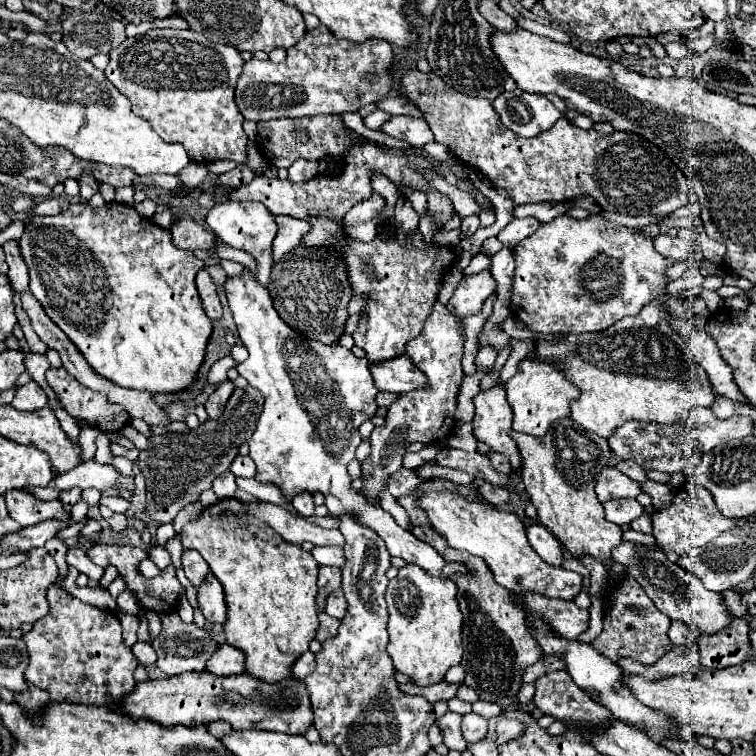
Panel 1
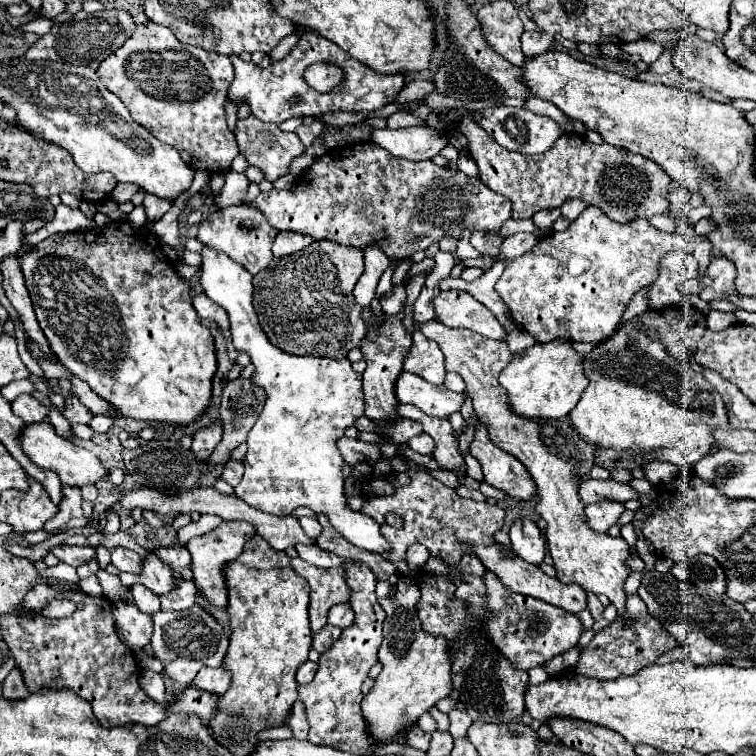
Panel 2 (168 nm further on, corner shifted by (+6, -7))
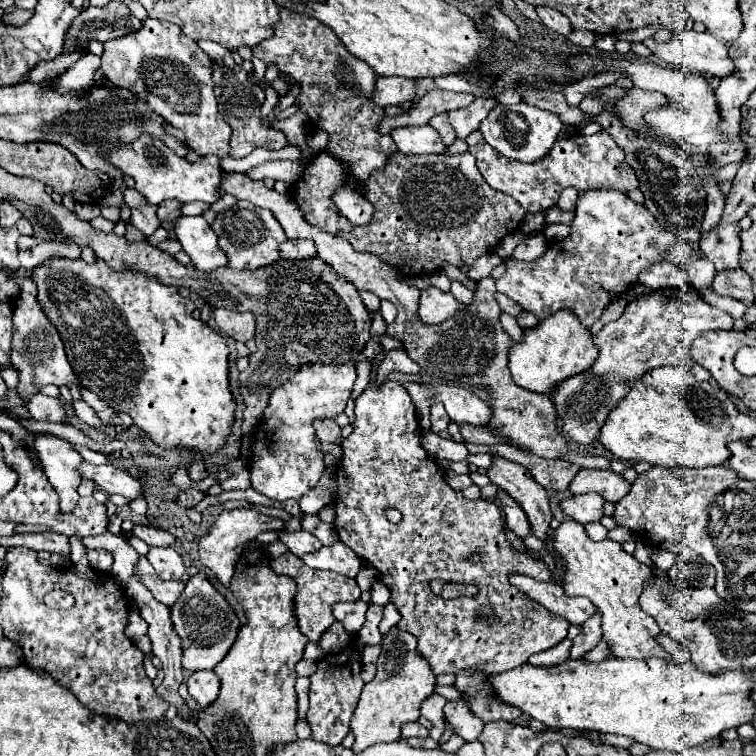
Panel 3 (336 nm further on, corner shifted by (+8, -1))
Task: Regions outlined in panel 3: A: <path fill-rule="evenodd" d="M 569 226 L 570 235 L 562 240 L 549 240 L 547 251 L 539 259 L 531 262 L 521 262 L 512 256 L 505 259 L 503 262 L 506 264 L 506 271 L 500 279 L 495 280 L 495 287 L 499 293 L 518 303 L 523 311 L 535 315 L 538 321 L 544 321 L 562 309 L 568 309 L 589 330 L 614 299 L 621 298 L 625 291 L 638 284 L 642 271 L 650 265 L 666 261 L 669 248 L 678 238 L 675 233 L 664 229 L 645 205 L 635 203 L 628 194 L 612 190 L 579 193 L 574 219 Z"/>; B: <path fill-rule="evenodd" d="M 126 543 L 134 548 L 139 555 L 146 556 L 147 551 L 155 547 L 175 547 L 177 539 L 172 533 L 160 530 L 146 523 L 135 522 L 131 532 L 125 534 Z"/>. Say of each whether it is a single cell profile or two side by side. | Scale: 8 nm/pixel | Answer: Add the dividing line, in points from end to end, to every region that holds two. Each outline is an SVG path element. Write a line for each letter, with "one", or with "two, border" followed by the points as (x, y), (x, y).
A: one
B: two, border (131, 531), (141, 538), (150, 548)

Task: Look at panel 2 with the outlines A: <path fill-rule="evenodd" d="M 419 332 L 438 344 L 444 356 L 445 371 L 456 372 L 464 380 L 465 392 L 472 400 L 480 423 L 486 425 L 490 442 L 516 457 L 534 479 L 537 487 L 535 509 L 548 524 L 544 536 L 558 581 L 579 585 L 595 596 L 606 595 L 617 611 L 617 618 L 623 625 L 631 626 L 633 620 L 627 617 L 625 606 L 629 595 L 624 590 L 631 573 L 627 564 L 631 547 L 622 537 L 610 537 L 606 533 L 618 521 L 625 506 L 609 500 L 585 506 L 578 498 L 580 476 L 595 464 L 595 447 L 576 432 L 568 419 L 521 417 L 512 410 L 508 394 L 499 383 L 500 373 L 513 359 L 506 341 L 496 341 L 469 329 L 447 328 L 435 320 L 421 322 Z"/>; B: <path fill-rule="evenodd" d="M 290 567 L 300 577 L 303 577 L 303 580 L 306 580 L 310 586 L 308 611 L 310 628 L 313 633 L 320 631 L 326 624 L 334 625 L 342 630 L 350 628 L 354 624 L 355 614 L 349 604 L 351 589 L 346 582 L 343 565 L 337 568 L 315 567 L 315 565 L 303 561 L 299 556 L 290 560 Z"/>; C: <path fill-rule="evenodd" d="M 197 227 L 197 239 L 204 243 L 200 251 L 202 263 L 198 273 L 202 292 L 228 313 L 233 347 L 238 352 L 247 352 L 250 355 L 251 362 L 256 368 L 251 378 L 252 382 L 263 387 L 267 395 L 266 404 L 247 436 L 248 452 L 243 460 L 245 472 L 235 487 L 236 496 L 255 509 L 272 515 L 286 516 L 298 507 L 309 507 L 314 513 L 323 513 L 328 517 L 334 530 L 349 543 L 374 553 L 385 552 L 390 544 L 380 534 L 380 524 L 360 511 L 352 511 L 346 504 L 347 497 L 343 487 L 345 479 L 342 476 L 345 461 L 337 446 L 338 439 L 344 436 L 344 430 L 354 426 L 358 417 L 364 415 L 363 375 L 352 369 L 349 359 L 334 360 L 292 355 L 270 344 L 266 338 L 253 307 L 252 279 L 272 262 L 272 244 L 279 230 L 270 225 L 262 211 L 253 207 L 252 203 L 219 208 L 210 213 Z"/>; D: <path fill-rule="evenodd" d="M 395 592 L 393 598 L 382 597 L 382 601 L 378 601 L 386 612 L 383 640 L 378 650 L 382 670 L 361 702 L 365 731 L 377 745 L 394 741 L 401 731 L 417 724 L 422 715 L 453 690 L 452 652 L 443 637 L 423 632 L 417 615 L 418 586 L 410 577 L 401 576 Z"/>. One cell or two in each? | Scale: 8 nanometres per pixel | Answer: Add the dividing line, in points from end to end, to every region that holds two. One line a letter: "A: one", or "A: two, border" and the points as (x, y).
A: two, border (585, 506), (582, 510), (582, 515), (587, 525), (595, 531), (605, 533)
B: two, border (348, 603), (335, 604), (326, 615), (327, 623)
C: two, border (203, 245), (208, 244), (217, 250), (222, 250), (252, 276)
D: one

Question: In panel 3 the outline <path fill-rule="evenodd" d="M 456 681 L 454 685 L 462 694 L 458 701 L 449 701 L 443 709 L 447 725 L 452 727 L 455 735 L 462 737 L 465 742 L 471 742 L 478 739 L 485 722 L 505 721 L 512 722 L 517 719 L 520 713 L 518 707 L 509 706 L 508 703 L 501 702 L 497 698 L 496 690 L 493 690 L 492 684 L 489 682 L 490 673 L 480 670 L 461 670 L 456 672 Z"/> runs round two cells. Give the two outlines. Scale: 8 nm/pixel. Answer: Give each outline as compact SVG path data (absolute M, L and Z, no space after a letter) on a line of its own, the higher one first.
M461 670L456 672L454 685L462 694L461 699L466 702L471 713L483 722L505 721L512 722L520 713L518 707L509 706L497 698L489 682L490 673L480 670Z
M463 699L449 701L443 709L447 725L452 727L455 735L462 737L465 742L478 739L485 722L471 713Z

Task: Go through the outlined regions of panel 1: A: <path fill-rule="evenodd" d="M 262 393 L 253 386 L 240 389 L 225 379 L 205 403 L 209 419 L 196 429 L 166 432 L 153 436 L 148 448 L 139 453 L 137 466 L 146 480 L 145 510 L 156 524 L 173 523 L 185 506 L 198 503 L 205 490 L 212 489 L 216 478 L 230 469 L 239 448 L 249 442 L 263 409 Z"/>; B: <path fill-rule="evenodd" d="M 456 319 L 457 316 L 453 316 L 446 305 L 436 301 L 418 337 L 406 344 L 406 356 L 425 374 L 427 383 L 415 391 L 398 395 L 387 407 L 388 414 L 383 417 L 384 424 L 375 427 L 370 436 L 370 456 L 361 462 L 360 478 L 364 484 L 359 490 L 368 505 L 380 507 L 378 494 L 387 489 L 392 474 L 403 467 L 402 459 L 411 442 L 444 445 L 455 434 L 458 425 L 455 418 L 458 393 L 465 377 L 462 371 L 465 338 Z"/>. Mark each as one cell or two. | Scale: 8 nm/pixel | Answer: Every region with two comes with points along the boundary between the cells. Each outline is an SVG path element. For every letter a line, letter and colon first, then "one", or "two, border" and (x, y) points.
A: two, border (236, 387), (225, 403), (220, 416), (209, 419)
B: one

